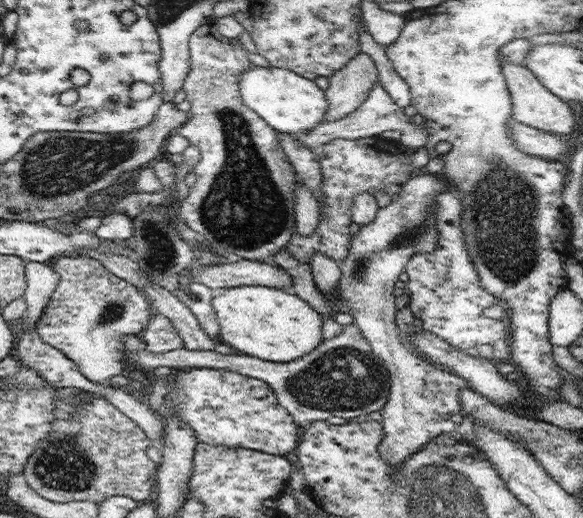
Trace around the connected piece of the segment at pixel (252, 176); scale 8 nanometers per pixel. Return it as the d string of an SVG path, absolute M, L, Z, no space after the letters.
M214 18L203 24L189 38L190 70L183 90L190 102L190 119L178 133L200 150L200 161L193 168L196 182L181 202L180 217L214 249L233 263L240 259L263 261L287 246L295 225L296 187L298 176L278 141L277 130L244 103L240 93L242 74L252 68L249 52L238 39L228 39L219 31Z

